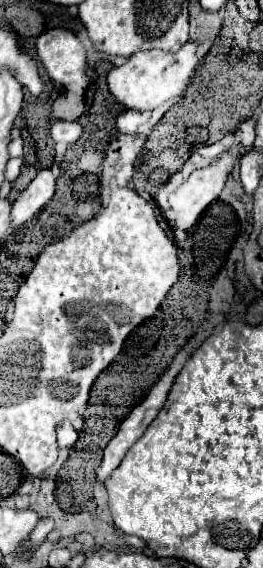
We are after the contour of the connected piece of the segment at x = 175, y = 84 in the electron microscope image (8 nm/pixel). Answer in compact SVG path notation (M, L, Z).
M186 42L176 54L168 54L162 50L144 50L132 54L130 60L118 68L108 72L108 90L126 110L136 112L152 112L156 106L164 104L170 98L176 98L190 84L198 58L196 58L196 42Z

